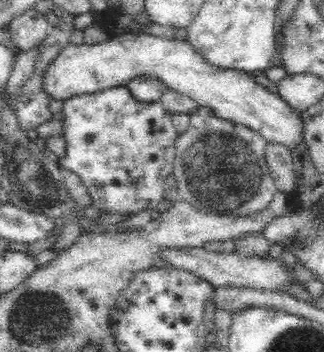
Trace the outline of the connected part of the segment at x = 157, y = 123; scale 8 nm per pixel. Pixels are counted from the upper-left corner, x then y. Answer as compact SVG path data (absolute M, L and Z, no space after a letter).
M120 84L64 100L62 114L60 123L67 147L57 163L61 168L68 168L80 177L91 196L93 206L106 210L109 214L132 215L145 209L156 213L156 206L163 200L162 195L167 190L165 178L174 170L178 137L171 121L172 113L168 112L161 101L137 100L127 85Z

